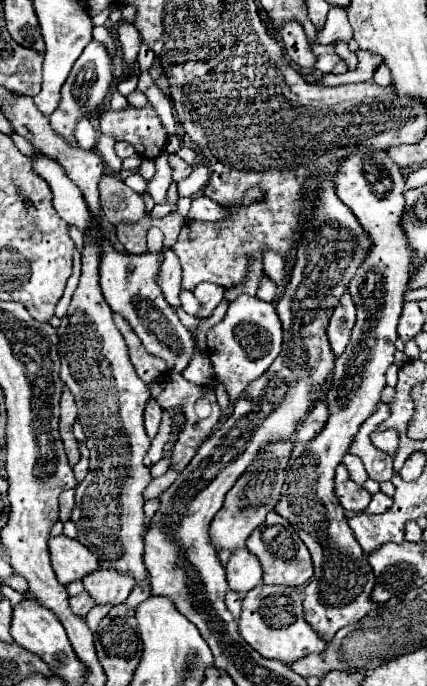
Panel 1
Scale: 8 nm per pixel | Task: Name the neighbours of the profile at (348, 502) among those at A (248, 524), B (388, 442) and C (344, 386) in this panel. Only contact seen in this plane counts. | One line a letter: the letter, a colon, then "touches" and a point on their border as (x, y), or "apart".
A: apart
B: apart
C: touches (334, 490)

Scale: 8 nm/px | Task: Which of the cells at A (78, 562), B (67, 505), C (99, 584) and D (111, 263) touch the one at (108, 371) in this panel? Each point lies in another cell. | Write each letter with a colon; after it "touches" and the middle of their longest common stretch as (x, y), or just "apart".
A: touches (89, 550)
B: touches (74, 502)
C: touches (120, 572)
D: touches (99, 278)

